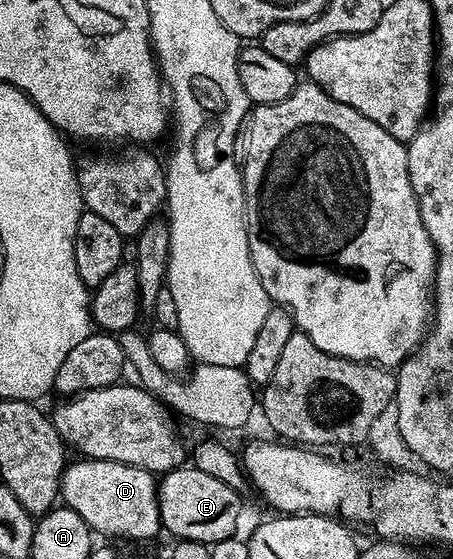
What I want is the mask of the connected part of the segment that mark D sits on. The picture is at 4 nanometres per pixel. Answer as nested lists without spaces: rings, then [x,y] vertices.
[[[77,459],[77,464],[69,463],[60,479],[60,500],[63,507],[79,514],[86,526],[91,528],[97,537],[117,536],[120,540],[152,540],[161,535],[160,493],[158,480],[153,473],[142,470],[138,466],[130,466],[113,460]]]

